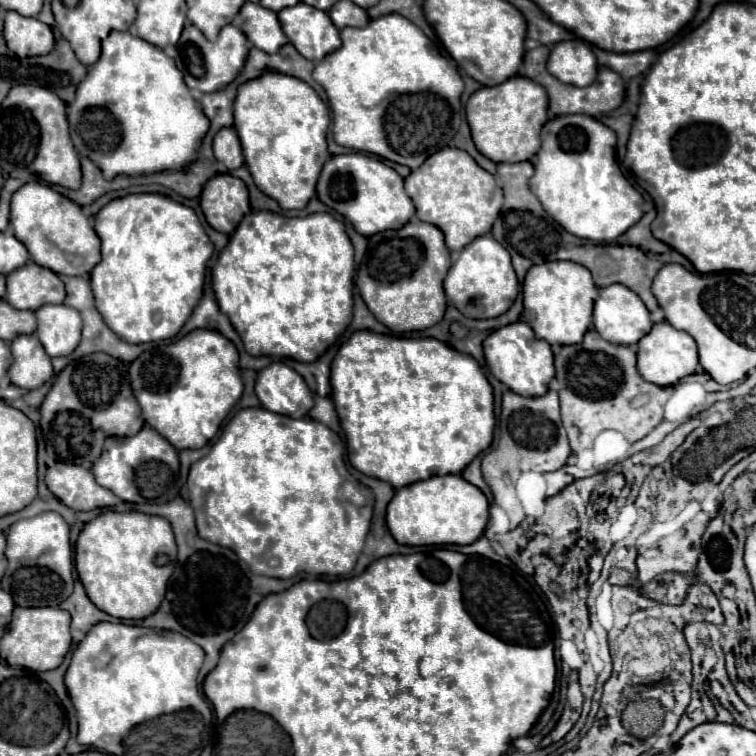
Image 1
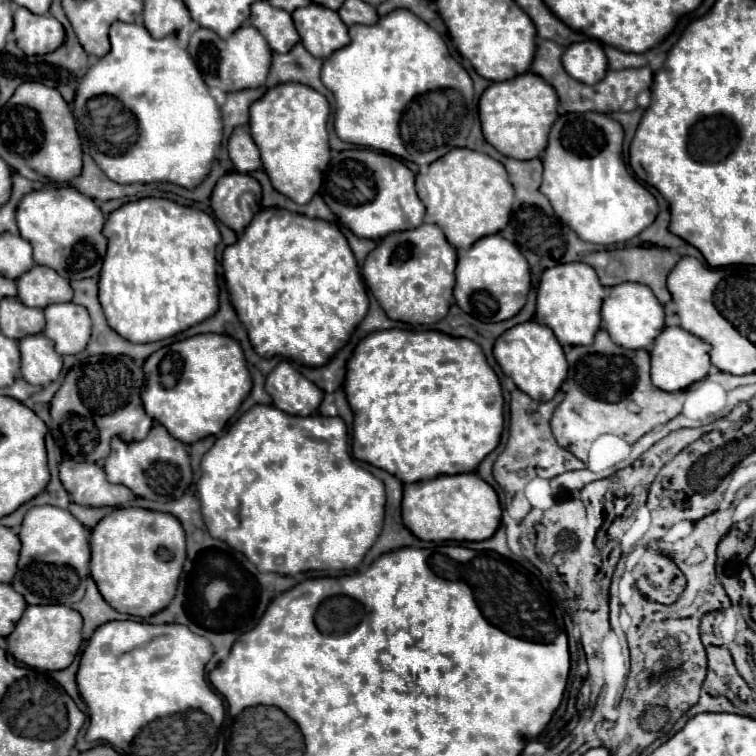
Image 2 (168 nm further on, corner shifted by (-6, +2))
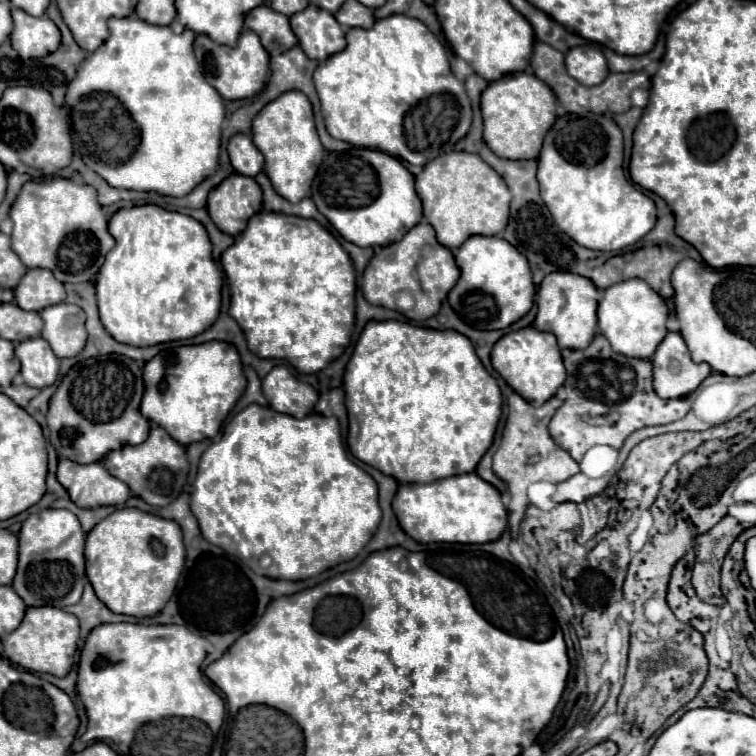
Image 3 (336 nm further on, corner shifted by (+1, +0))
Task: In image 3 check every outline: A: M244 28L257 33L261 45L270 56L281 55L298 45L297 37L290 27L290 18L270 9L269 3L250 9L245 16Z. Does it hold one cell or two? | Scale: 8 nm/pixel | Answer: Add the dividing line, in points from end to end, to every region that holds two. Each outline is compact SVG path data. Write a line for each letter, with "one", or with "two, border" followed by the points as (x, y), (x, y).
A: one

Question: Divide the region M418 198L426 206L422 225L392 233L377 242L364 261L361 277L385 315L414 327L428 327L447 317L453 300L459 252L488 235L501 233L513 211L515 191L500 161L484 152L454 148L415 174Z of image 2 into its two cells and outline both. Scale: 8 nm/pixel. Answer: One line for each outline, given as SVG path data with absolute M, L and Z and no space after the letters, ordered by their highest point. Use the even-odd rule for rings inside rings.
M468 148L451 149L447 155L420 168L419 172L415 174L415 189L418 198L426 206L424 222L440 227L448 243L452 244L458 252L472 247L477 239L501 233L508 226L515 199L515 191L504 165L484 152L472 151Z
M423 222L419 227L392 233L377 242L360 269L361 277L368 293L381 305L385 315L394 321L424 328L447 317L448 309L454 303L458 255L440 227Z

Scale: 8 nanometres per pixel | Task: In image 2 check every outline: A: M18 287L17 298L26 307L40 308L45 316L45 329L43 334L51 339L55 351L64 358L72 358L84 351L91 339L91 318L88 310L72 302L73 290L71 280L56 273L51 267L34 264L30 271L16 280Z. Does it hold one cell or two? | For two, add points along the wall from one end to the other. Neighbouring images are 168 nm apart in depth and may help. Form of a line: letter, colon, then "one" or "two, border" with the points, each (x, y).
A: two, border (71, 302), (55, 302), (48, 304), (43, 310)

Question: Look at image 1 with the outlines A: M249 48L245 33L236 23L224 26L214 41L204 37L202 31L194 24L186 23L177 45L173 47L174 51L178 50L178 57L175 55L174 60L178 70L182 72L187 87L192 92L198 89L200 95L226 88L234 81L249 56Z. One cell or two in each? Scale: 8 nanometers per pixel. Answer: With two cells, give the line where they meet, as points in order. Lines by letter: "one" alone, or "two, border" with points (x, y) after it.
A: one

